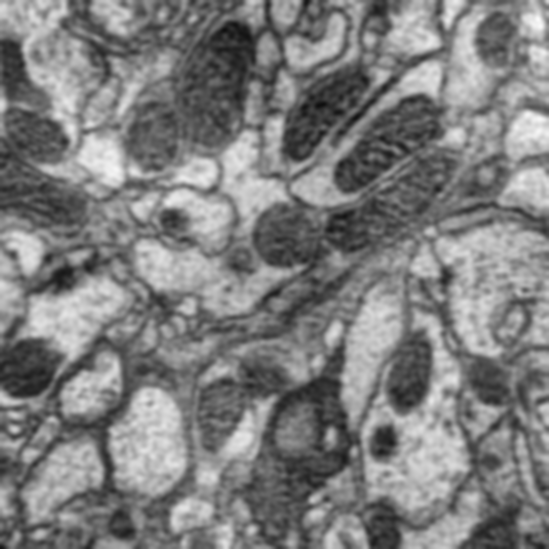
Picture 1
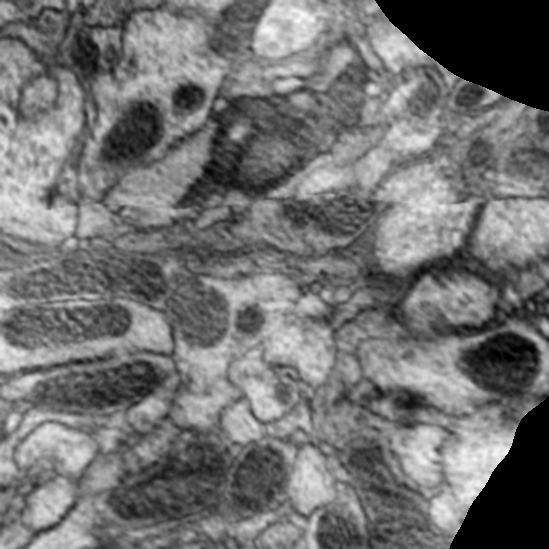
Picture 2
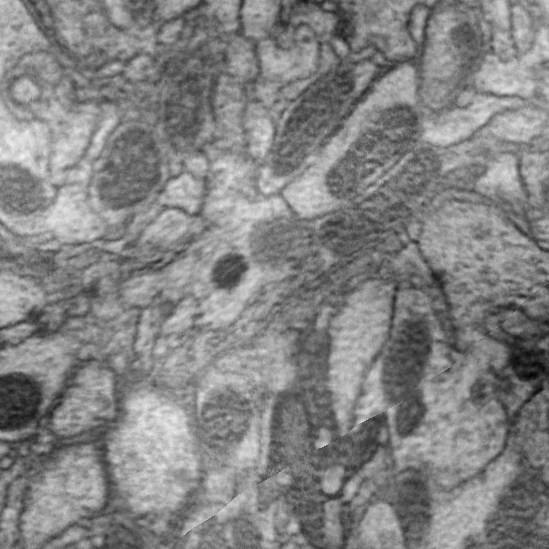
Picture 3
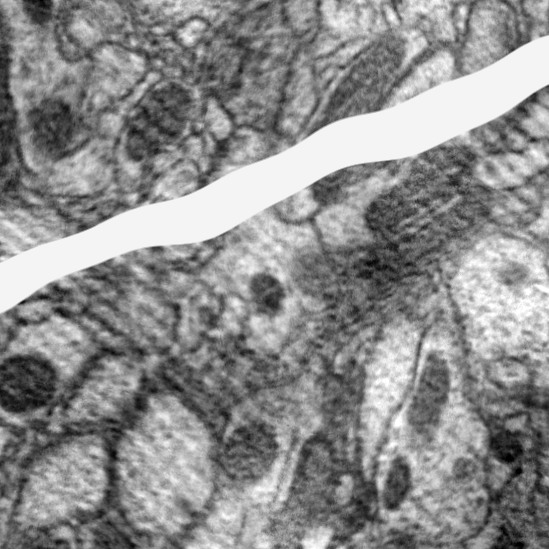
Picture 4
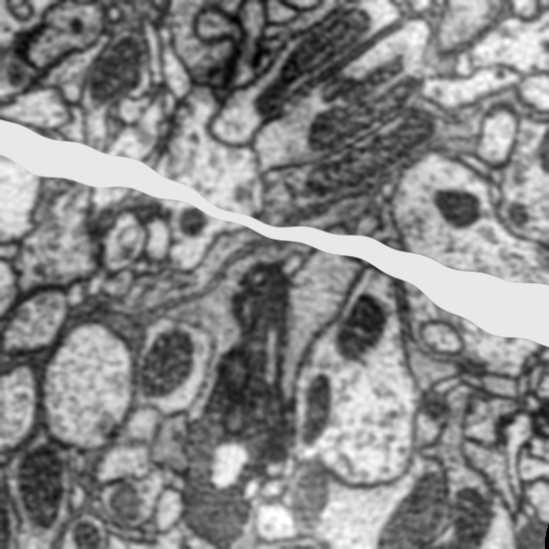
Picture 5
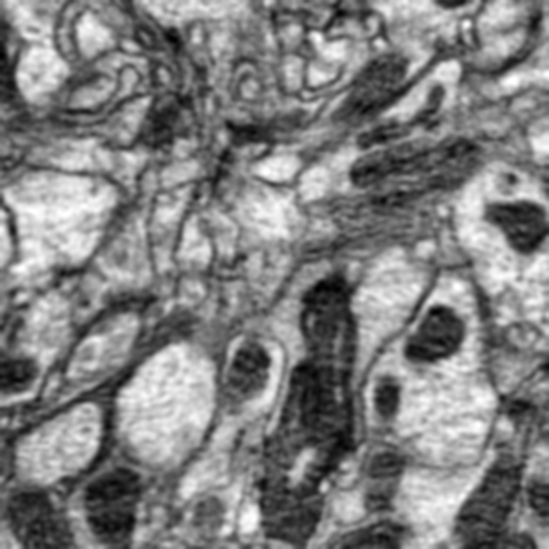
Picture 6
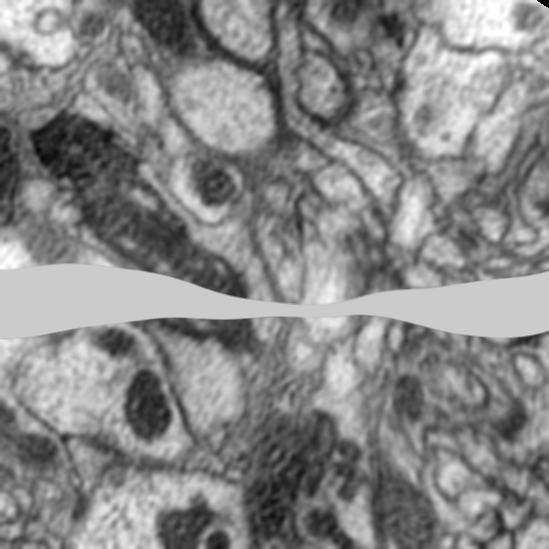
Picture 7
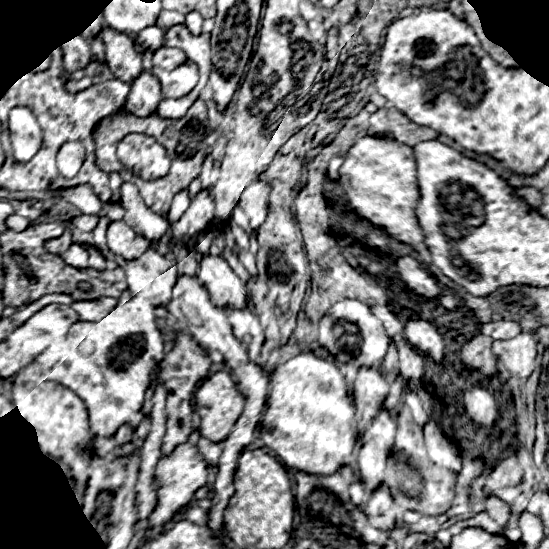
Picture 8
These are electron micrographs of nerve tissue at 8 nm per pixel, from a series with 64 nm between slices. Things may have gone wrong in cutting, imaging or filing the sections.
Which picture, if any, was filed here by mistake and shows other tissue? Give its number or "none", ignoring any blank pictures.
none

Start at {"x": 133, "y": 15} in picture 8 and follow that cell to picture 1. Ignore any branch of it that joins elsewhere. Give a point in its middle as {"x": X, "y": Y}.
{"x": 287, "y": 4}

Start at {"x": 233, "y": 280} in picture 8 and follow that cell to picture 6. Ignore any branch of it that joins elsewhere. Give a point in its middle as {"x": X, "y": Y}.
{"x": 196, "y": 254}

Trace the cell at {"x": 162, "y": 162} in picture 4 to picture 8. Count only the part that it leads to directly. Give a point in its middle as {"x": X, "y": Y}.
{"x": 123, "y": 240}

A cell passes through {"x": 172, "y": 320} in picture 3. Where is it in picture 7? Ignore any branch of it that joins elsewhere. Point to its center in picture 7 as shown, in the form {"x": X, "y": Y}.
{"x": 330, "y": 225}

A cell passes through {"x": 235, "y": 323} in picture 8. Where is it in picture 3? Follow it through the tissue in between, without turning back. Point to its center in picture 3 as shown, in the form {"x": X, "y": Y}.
{"x": 160, "y": 349}

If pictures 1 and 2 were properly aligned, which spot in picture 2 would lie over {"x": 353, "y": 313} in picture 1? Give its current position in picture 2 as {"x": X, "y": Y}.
{"x": 187, "y": 215}

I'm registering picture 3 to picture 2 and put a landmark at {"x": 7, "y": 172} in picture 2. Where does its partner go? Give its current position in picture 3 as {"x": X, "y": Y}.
{"x": 485, "y": 271}

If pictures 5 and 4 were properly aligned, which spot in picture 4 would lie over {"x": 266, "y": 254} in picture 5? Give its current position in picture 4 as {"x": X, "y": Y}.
{"x": 343, "y": 330}

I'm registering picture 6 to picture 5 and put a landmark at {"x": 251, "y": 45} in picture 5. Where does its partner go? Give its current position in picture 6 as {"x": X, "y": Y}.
{"x": 291, "y": 109}

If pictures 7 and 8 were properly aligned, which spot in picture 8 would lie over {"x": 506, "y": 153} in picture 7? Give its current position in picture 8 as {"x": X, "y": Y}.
{"x": 44, "y": 314}

